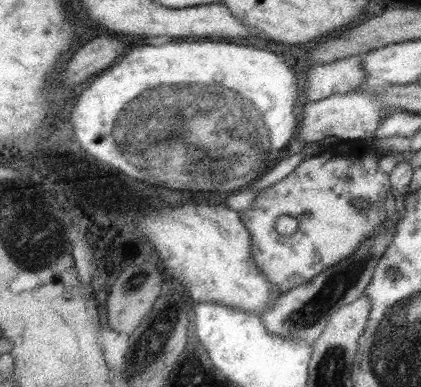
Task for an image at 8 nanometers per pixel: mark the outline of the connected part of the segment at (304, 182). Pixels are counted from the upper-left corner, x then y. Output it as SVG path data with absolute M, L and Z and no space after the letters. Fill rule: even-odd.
M339 140L334 142L329 150L300 162L299 166L280 182L258 192L255 201L251 201L247 210L238 212L241 223L251 235L249 253L257 269L267 277L273 287L277 287L280 295L299 283L311 280L318 272L353 254L357 245L367 239L384 220L386 207L383 201L390 190L390 183L388 174L378 170L377 162L381 157L380 153L371 149L364 141ZM283 214L293 216L299 224L299 230L295 230L295 234L291 236L281 236L275 232L275 220Z

